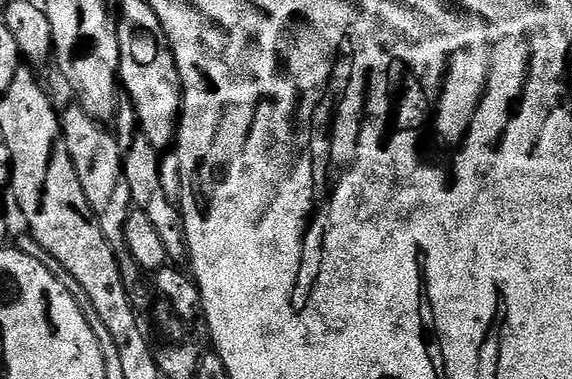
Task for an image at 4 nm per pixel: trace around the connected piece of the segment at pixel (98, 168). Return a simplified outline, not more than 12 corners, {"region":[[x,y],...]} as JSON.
{"region":[[75,104],[63,148],[121,276],[142,271],[124,247],[134,207],[115,133]]}

